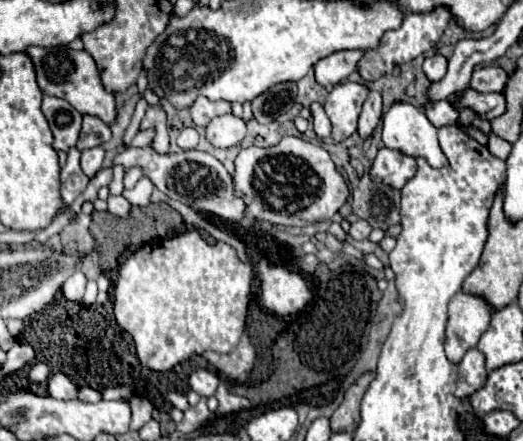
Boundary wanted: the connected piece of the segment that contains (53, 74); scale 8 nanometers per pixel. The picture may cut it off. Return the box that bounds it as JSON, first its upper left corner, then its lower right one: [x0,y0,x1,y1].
[27,47,117,125]

